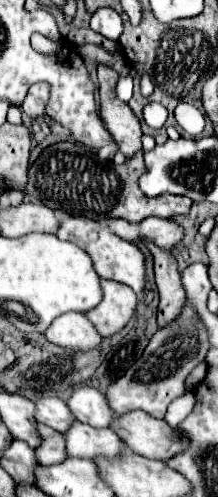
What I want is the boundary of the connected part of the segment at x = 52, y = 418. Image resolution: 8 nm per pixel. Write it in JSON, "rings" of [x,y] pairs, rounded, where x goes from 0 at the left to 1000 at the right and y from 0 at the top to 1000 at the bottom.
{"rings":[[[202,799],[165,807],[165,843],[174,851],[202,851],[275,871],[303,871],[321,855],[339,851],[339,839],[312,823],[312,815],[266,799]]]}

